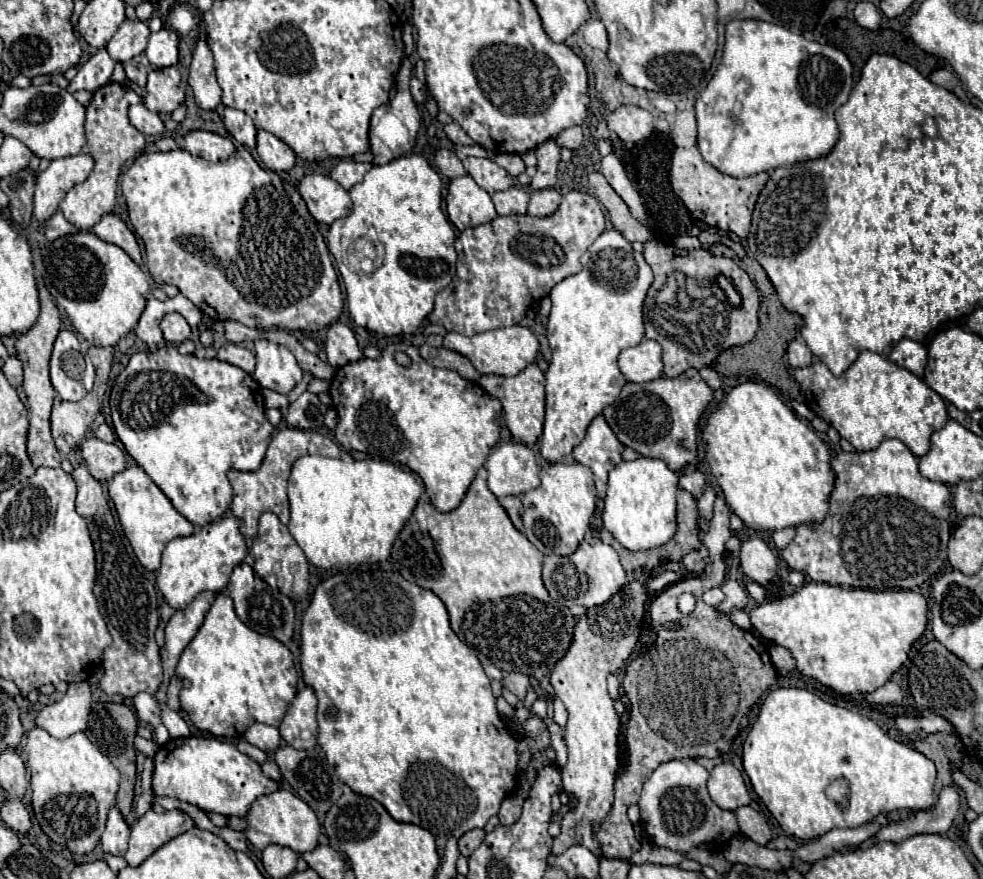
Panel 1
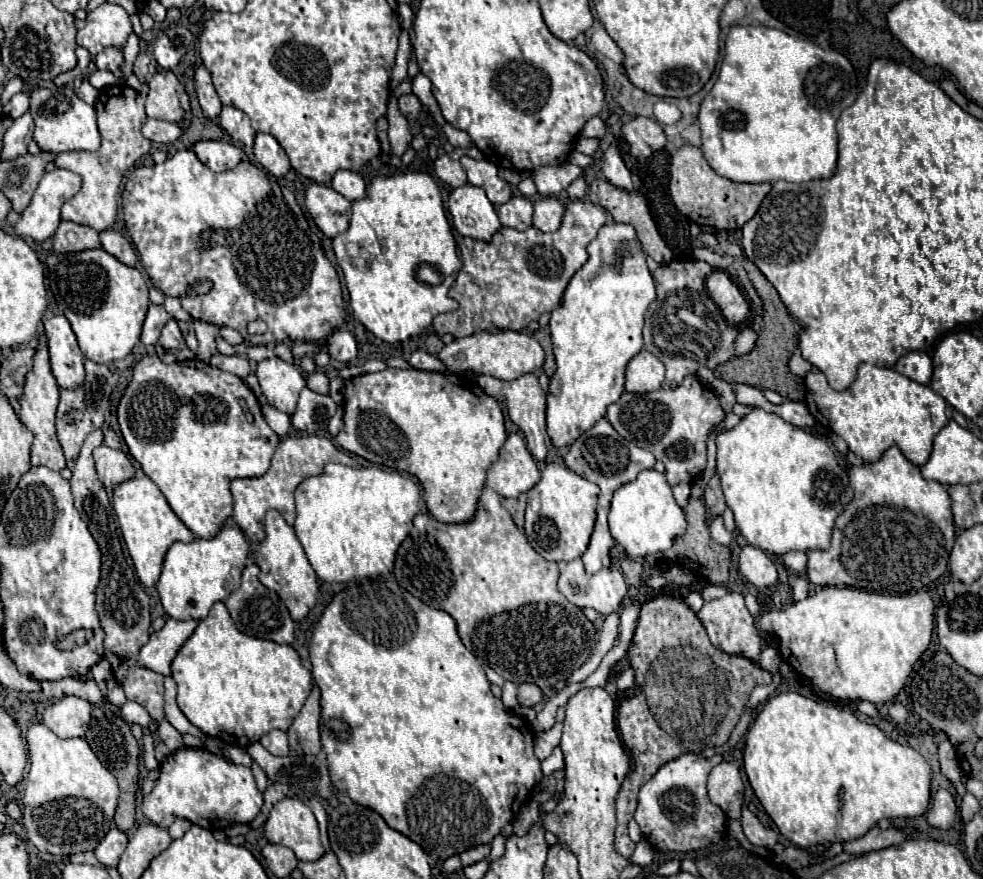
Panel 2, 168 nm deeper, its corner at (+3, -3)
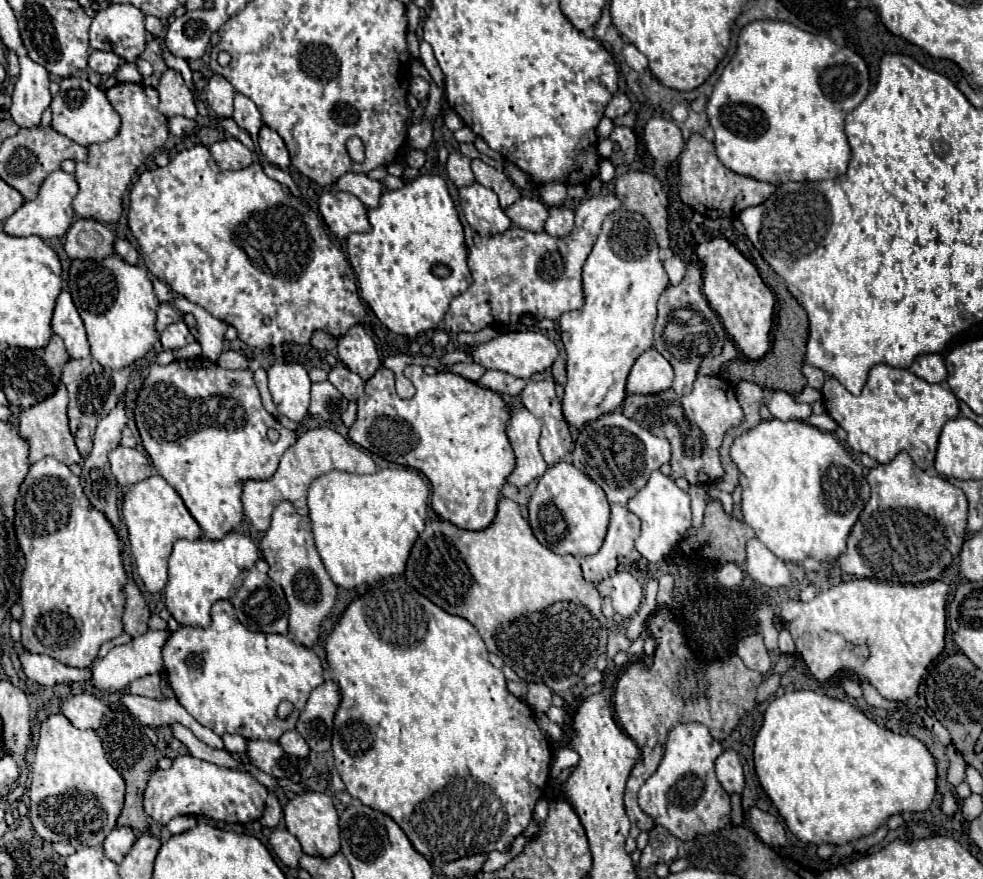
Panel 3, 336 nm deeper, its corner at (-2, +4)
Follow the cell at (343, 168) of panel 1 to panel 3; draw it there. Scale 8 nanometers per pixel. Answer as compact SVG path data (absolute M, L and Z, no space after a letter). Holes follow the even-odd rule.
M346 173L336 181L336 187L340 191L356 195L368 209L378 205L382 183L376 179L370 179L366 173Z

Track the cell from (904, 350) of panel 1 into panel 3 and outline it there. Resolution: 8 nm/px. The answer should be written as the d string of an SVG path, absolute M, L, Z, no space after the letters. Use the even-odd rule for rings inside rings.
M938 353L918 355L914 359L914 363L908 367L908 371L912 371L914 375L926 379L928 383L942 383L944 377L946 377L944 361L942 361L942 355L938 355Z

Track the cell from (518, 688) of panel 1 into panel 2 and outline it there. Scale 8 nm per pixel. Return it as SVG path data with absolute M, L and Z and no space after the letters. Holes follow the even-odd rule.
M519 684L517 700L519 700L519 704L521 704L521 706L533 708L535 704L539 704L539 702L543 700L543 696L541 696L539 686L535 686L535 684Z

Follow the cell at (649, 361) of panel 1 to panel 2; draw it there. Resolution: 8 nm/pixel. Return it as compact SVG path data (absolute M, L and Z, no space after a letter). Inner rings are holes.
M641 350L627 366L625 390L643 394L659 390L665 380L665 366L647 350Z

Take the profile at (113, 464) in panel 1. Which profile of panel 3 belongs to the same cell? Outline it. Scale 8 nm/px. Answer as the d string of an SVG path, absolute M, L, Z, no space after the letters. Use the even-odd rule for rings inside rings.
M118 445L108 453L108 459L112 465L112 473L120 485L132 485L152 475L152 465L148 457L136 449Z

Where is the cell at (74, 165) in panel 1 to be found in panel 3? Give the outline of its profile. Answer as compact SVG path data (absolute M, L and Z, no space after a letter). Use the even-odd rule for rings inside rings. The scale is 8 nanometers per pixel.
M58 169L44 179L44 183L38 191L38 197L30 203L24 203L12 217L8 217L2 229L8 235L18 235L18 237L28 237L28 235L36 235L36 237L42 237L42 239L62 237L68 231L68 225L74 219L72 199L76 197L76 193L78 193L78 183L76 183L74 175Z

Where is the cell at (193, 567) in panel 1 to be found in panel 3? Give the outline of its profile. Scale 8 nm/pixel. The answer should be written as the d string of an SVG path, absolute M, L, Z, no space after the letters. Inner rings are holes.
M230 531L224 539L180 539L174 543L174 551L168 561L168 583L164 587L166 609L180 625L210 625L210 607L218 599L232 599L248 569L258 559L258 547L248 535Z

